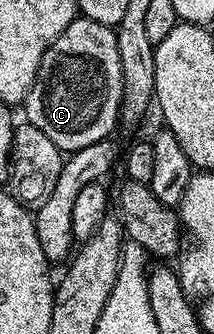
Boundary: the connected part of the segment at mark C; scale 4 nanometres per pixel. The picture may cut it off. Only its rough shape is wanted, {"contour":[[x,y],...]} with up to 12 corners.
{"contour":[[77,17],[25,100],[70,153],[112,134],[123,100],[116,28]]}

